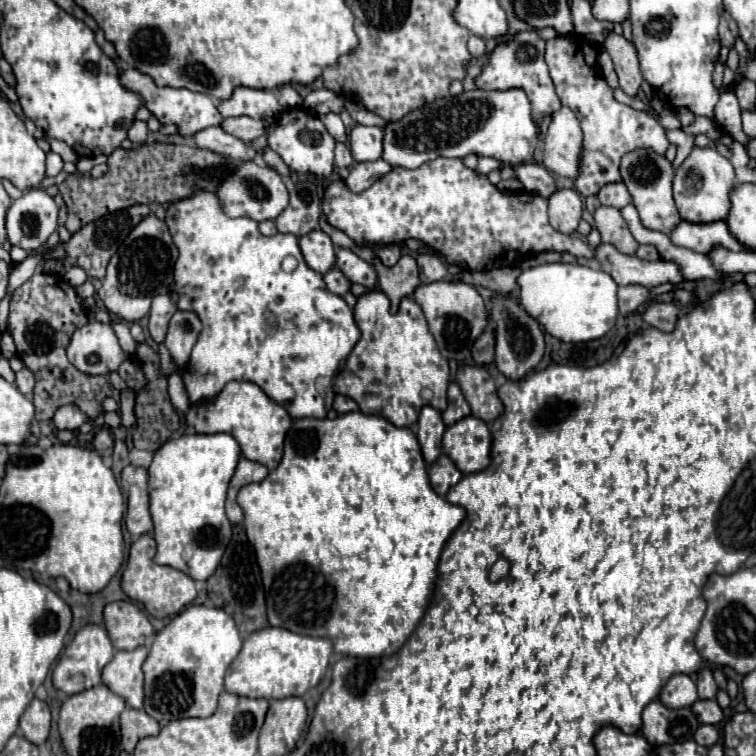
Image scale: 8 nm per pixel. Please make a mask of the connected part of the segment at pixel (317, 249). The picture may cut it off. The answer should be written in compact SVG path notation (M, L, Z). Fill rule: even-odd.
M312 230L312 232L308 232L308 236L300 236L298 244L300 244L306 264L312 270L324 274L336 264L334 244L332 244L330 236L324 234L322 230Z

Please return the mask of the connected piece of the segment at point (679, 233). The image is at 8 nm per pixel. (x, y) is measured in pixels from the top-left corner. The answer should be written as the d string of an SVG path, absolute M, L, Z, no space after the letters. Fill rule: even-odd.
M718 220L718 222L710 222L710 224L692 224L692 222L680 222L672 232L670 232L670 240L676 246L684 246L688 250L694 250L698 254L710 254L712 248L722 246L734 252L746 250L746 252L754 252L750 248L744 248L730 232L726 222Z

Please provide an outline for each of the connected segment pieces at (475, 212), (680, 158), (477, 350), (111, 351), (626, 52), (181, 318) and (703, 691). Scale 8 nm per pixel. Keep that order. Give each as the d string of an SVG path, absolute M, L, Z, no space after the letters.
M436 158L414 170L398 166L360 194L354 194L344 180L336 180L328 184L322 198L322 214L326 216L328 224L342 230L358 244L368 242L374 246L384 246L390 242L404 242L408 238L416 238L442 252L446 262L456 262L468 270L501 268L502 262L504 265L513 265L519 257L524 257L528 252L542 250L566 250L574 256L592 258L594 248L590 248L580 236L566 236L562 232L556 232L548 224L546 208L548 200L542 196L532 196L530 192L500 192L494 184L488 182L484 174L466 168L460 158Z
M678 128L678 130L666 130L666 136L668 136L668 140L674 142L676 148L678 148L676 158L674 158L674 162L672 162L674 168L678 168L678 166L686 160L686 156L690 154L690 150L692 150L692 146L694 146L694 136L688 134L688 132L684 132L682 128Z
M486 328L476 344L472 346L472 360L478 364L478 366L484 366L484 364L490 364L494 360L494 330L492 328Z
M88 322L78 328L68 346L68 360L86 374L110 374L126 360L110 324Z
M608 32L604 40L604 48L614 60L614 68L620 78L620 88L626 94L638 94L638 88L642 84L642 74L640 74L638 56L636 56L634 46L622 34Z
M176 310L176 314L172 316L164 344L180 368L186 366L200 330L202 330L202 324L194 312Z
M702 668L702 670L700 670L696 684L698 684L698 696L700 696L702 700L706 700L706 698L716 698L718 688L716 688L716 682L714 682L714 676L712 676L712 670L710 670L710 668Z

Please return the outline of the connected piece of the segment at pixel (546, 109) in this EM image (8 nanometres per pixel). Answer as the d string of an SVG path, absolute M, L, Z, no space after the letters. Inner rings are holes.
M536 30L518 32L508 42L498 44L490 54L488 62L482 68L482 72L476 76L476 86L480 90L508 90L508 88L524 88L528 100L532 100L532 118L536 120L536 126L544 120L544 116L558 110L560 98L556 96L552 78L548 74L548 66L544 62L544 40L538 36Z

